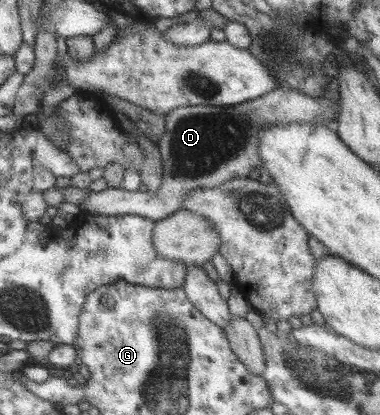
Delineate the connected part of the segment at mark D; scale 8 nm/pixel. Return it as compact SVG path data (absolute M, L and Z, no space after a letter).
M335 78L322 91L324 96L312 98L292 89L271 90L254 100L234 106L193 105L175 108L165 118L165 131L155 142L161 154L162 175L156 191L129 191L107 187L87 193L79 208L89 214L121 216L135 214L158 221L181 208L185 195L191 189L215 187L233 178L245 178L251 170L260 167L258 133L271 124L323 124L334 127L339 94Z

